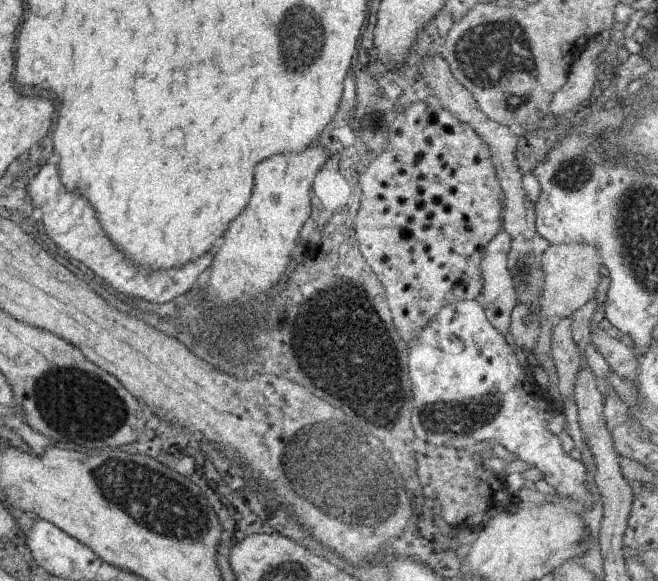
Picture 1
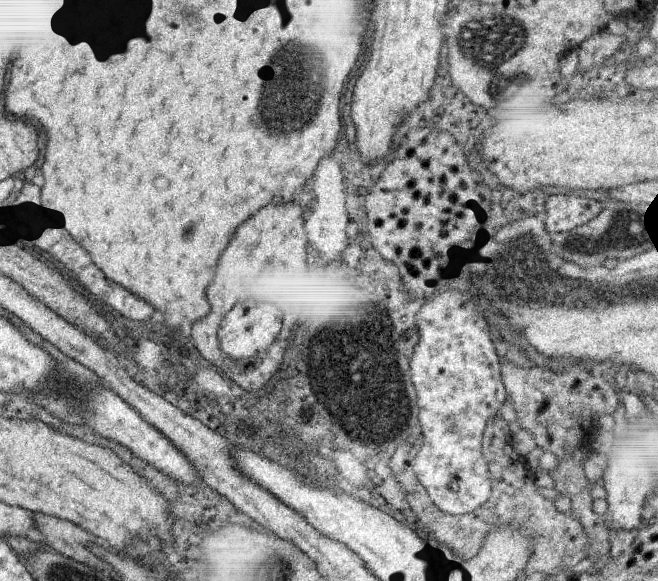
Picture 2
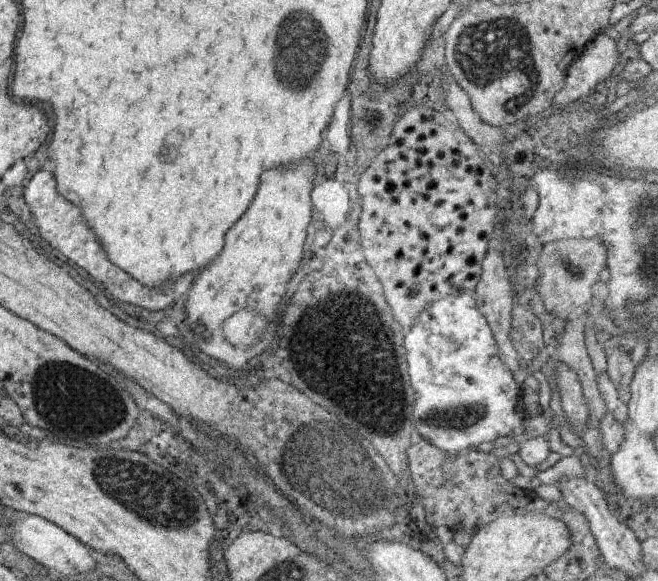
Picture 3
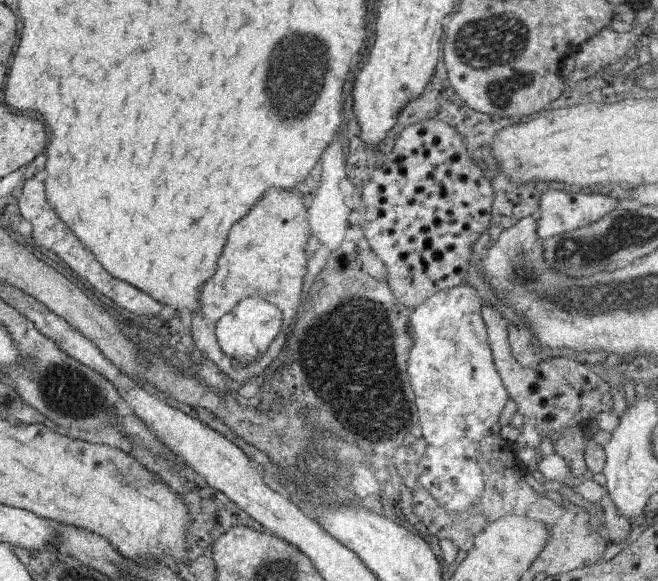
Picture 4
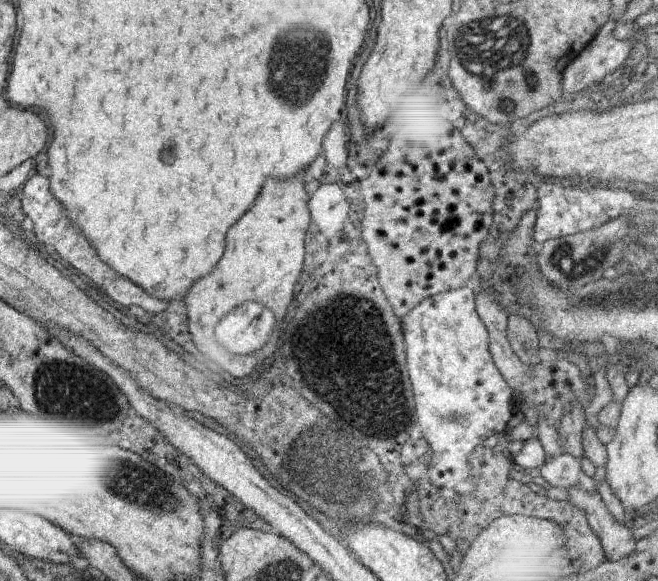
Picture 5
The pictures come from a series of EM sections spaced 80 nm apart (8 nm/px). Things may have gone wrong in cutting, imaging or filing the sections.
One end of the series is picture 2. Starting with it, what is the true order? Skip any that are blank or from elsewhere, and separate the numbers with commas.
2, 4, 5, 3, 1

